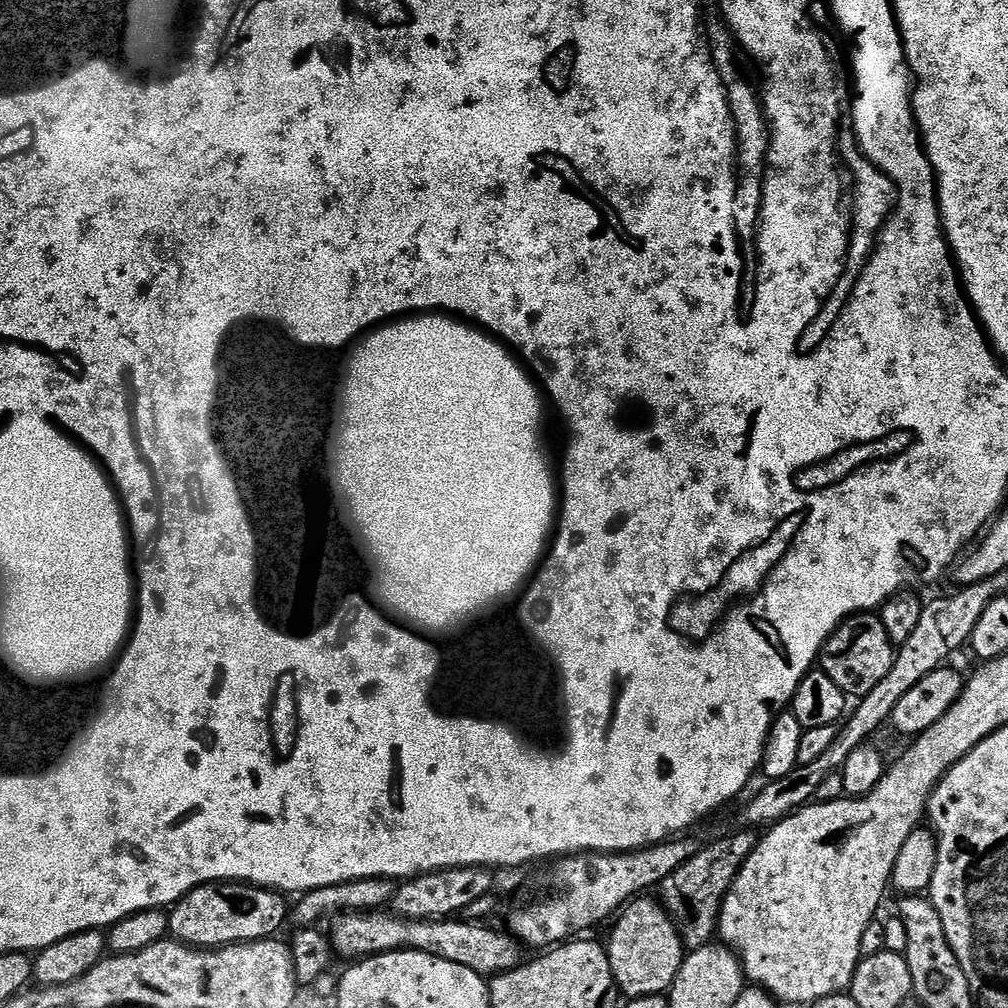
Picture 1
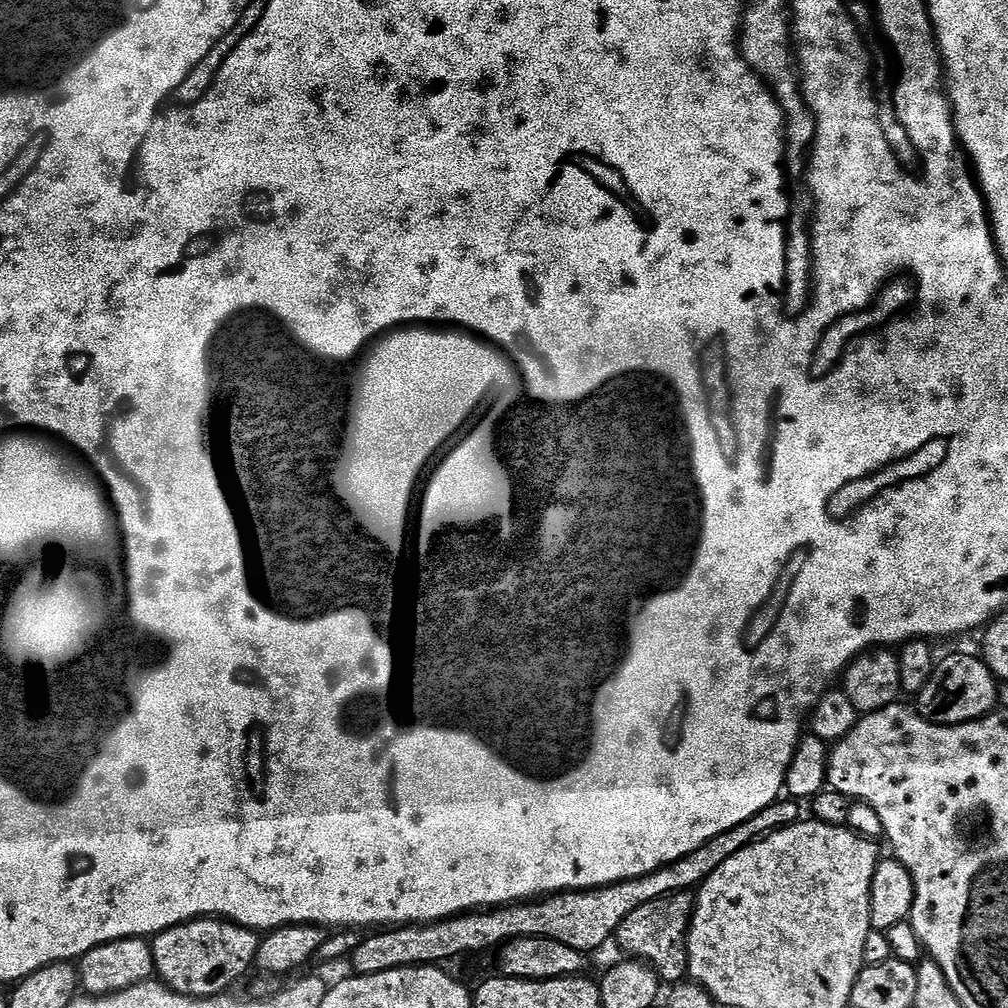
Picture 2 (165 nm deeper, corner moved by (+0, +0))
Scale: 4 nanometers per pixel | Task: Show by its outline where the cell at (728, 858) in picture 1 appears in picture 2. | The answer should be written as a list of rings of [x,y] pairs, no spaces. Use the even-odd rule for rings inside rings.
[[[675,892],[638,906],[616,932],[615,943],[625,948],[629,957],[643,960],[660,975],[665,985],[675,986],[688,976],[688,931],[696,913],[696,896],[692,892]]]

